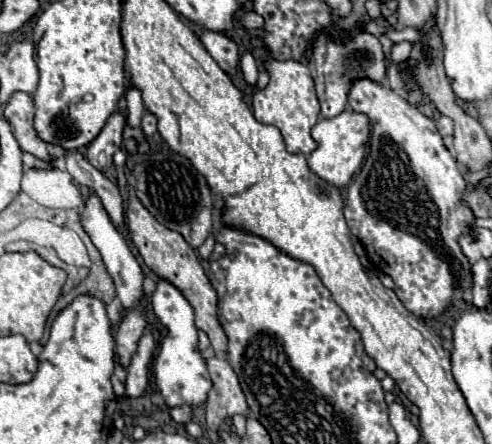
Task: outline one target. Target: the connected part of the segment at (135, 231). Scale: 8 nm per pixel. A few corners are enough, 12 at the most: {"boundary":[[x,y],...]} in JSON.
{"boundary":[[137,197],[125,219],[145,265],[177,287],[195,327],[227,351],[217,293],[181,233]]}

